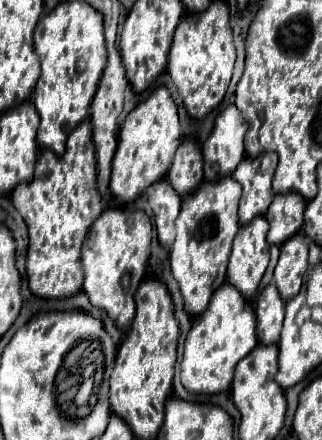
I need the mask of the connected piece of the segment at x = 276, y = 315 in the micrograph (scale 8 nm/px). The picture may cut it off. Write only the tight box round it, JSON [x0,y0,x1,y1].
[256,284,284,344]

